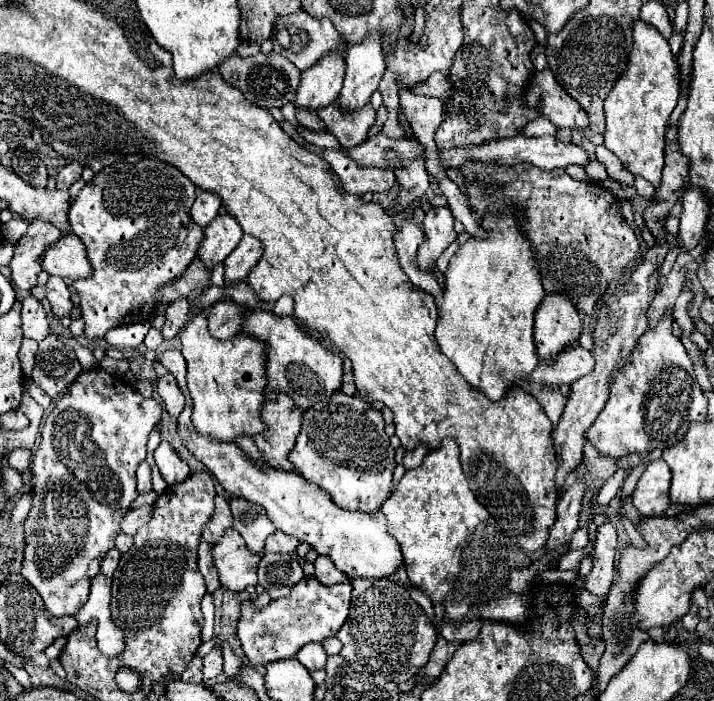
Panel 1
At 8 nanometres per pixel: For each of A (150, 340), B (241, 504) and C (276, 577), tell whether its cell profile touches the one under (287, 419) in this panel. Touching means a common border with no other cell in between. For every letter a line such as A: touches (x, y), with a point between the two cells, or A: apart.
A: apart
B: apart
C: apart

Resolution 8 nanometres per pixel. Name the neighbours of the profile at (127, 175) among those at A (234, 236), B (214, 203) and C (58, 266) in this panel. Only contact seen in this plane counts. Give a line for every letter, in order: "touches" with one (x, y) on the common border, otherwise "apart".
A: touches (202, 241)
B: touches (190, 210)
C: touches (86, 255)

